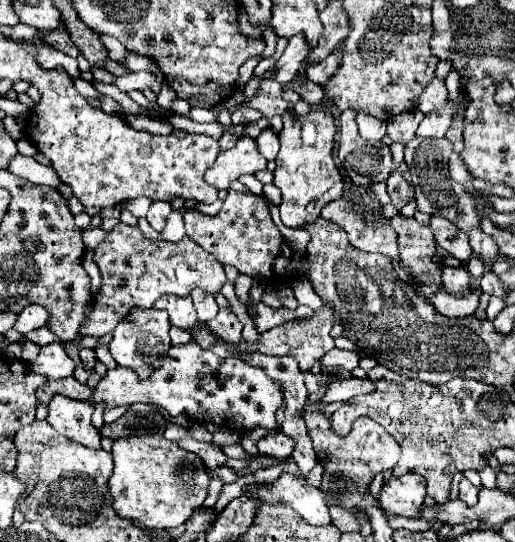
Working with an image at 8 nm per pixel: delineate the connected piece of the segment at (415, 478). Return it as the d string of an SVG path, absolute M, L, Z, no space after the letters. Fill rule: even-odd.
M407 473L403 477L391 477L383 485L379 503L387 513L419 519L423 499L425 499L425 479L421 475Z

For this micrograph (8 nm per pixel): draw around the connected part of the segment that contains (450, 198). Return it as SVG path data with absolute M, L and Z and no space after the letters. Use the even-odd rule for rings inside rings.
M415 137L405 145L405 163L413 177L417 209L427 215L439 215L439 217L449 219L451 223L455 223L455 227L459 227L461 231L467 233L471 249L477 257L481 257L483 261L495 261L499 256L498 247L493 237L487 237L479 229L481 216L477 211L477 199L473 195L469 195L463 185L459 185L457 181L453 181L449 177L447 159L453 151L451 147L453 147L451 141L447 141L445 137L441 137L441 139L417 139Z

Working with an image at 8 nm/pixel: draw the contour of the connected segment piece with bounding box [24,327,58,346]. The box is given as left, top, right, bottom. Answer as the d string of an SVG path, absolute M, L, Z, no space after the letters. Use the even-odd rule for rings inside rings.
M42 327L42 328L36 329L32 332L27 333L24 336L25 338L35 342L40 346L46 345L51 342L58 342L57 337L55 337L54 333L51 333L48 327Z

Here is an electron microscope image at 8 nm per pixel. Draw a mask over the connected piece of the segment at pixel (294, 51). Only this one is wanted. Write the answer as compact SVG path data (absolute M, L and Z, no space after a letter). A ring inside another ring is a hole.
M303 35L291 37L291 39L289 39L289 45L287 45L285 51L283 51L283 55L281 55L279 61L275 63L273 79L275 79L277 83L281 83L281 85L289 83L289 81L295 77L297 69L303 65L303 59L309 55L309 51L311 51L311 49L309 49L309 45L307 45L307 41L305 41Z

